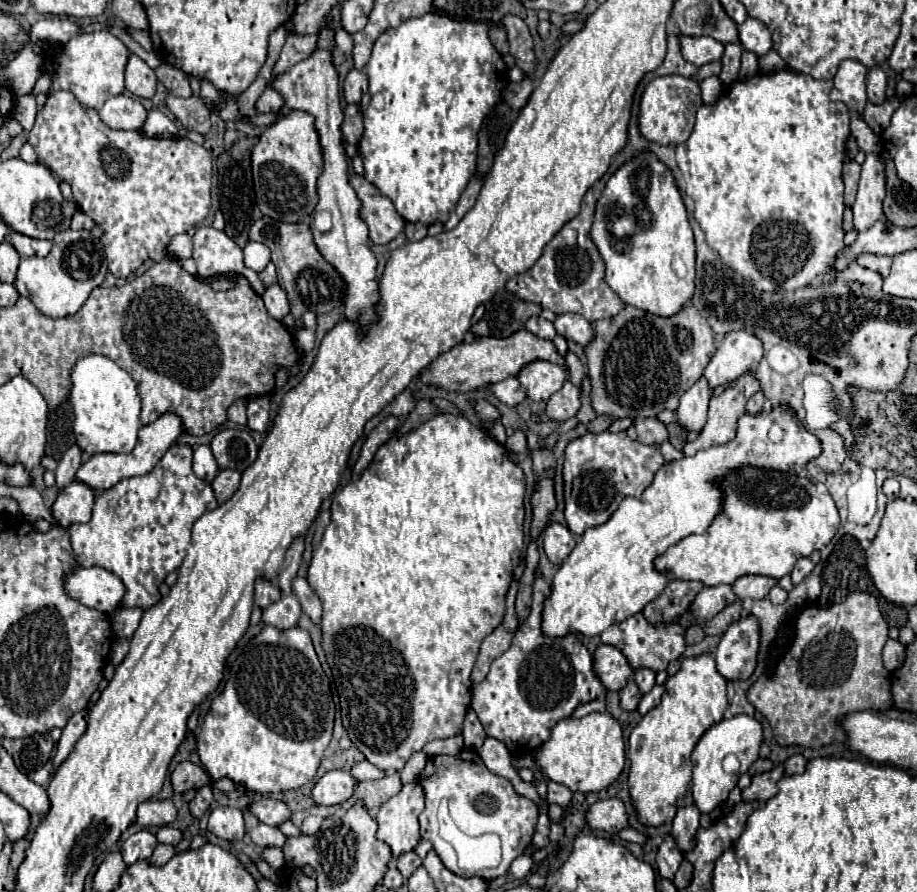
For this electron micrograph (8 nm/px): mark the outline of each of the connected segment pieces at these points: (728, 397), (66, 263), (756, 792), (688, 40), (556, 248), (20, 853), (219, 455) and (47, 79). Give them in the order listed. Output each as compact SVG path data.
M752 373L742 375L734 385L726 387L720 395L712 395L708 421L700 431L698 439L684 445L684 455L694 455L700 449L708 449L712 445L722 445L734 439L738 417L746 413L748 399L760 389L758 381Z
M62 231L52 239L52 249L46 257L24 257L18 267L18 277L14 281L20 295L28 297L40 313L46 317L66 317L74 315L90 293L102 285L106 277L106 253L102 253L102 243L92 237L90 231Z
M776 765L774 769L762 773L762 775L754 775L752 783L742 791L742 799L744 801L768 801L770 797L774 797L778 793L778 779L784 775L784 767Z
M680 35L680 49L682 49L682 57L696 67L716 61L724 53L724 45L712 37Z
M592 191L584 195L584 203L580 213L570 219L544 247L542 255L530 267L526 273L520 273L512 277L506 283L506 291L514 293L522 301L538 303L544 309L550 309L554 315L562 313L580 313L588 321L598 319L610 319L618 315L624 307L620 297L606 285L604 281L604 261L598 253L598 247L594 245L590 237L590 227L594 223L594 211L596 211L596 197Z
M24 837L22 841L16 841L14 845L12 845L12 865L14 865L14 869L18 869L18 865L22 863L22 859L24 859L24 849L30 845L30 837Z
M224 429L216 433L210 449L220 469L236 469L240 473L246 471L258 457L258 445L244 429Z
M44 73L44 75L36 81L32 95L38 95L38 93L46 93L46 95L48 95L50 85L52 85L52 79L54 79L54 75L52 75L52 73Z

